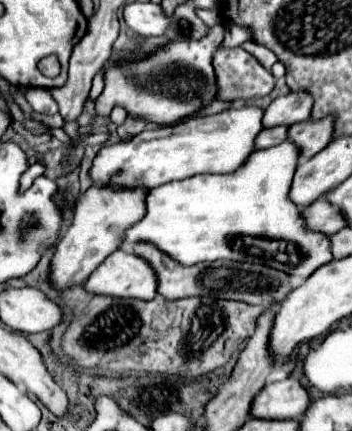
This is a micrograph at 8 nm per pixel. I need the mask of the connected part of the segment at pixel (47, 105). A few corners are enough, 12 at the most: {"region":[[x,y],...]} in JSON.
{"region":[[28,87],[24,99],[36,113],[54,115],[58,103],[48,89]]}

